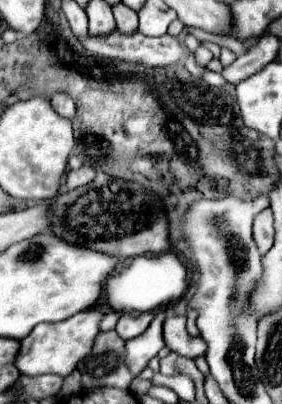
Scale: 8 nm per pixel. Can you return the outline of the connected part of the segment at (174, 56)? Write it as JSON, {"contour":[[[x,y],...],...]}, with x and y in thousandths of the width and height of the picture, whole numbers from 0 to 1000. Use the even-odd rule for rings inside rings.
{"contour":[[[415,74],[394,79],[387,89],[365,89],[365,94],[330,94],[316,89],[309,99],[294,99],[294,114],[323,129],[365,129],[358,139],[372,144],[422,144],[422,149],[465,149],[465,153],[507,153],[521,163],[599,163],[599,158],[621,158],[621,153],[649,153],[649,163],[691,188],[691,193],[713,193],[727,183],[720,168],[706,168],[684,149],[684,134],[670,124],[642,124],[642,114],[628,109],[628,94],[621,89],[564,89],[564,94],[528,94],[528,89],[507,89],[493,79],[465,84],[465,89],[436,89],[422,84]]]}

